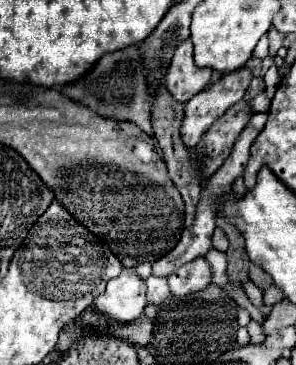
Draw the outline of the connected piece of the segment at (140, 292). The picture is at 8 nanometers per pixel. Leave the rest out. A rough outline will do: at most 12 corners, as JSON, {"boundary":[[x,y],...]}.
{"boundary":[[135,269],[109,279],[93,307],[121,323],[143,315],[147,285]]}

